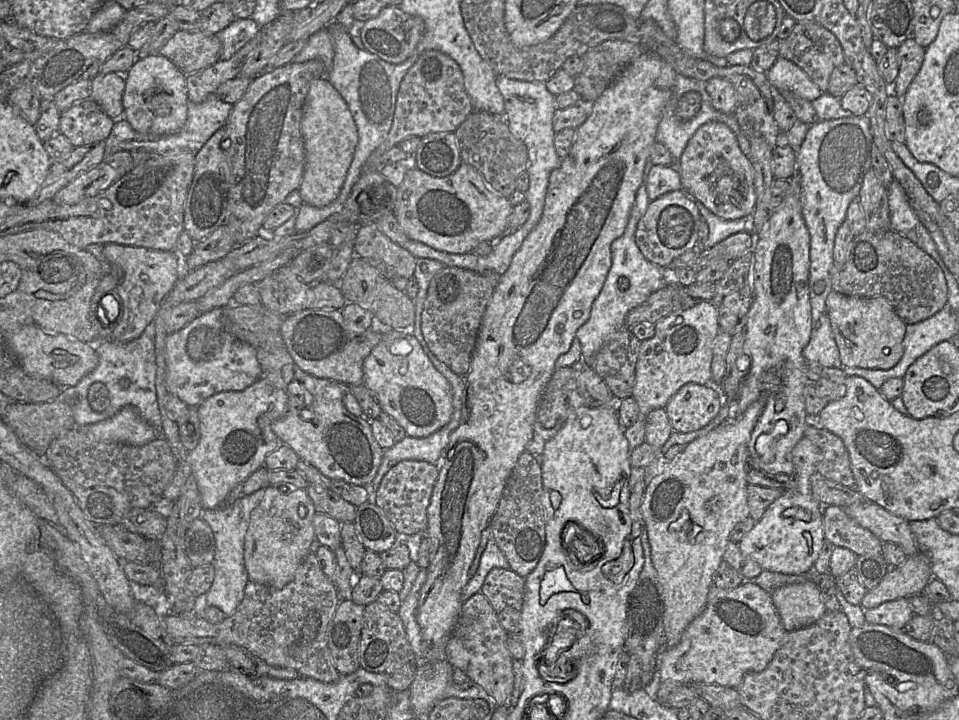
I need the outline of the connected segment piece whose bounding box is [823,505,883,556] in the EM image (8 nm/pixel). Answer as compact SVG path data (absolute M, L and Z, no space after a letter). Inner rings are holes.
M828 505L823 508L823 530L824 540L847 548L857 556L883 554L883 542L852 519L842 507Z

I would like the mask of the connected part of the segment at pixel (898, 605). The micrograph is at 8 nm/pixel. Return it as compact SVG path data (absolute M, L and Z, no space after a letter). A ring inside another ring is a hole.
M908 598L887 601L864 612L867 623L882 624L898 630L902 630L914 615Z

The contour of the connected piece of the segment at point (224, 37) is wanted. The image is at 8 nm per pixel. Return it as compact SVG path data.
M250 17L235 19L225 29L215 35L219 38L222 48L220 60L228 60L250 40L252 40L261 27Z

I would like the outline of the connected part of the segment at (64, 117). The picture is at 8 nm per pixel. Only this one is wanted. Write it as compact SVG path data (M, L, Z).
M92 99L75 102L60 114L59 131L73 147L105 141L115 121Z

